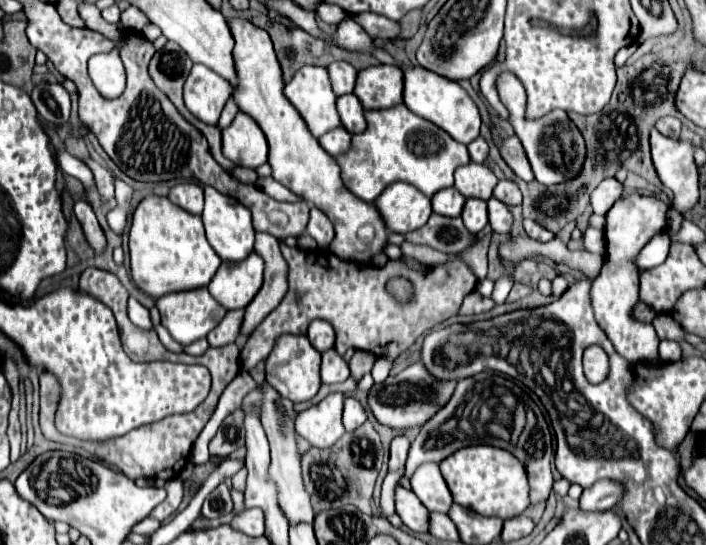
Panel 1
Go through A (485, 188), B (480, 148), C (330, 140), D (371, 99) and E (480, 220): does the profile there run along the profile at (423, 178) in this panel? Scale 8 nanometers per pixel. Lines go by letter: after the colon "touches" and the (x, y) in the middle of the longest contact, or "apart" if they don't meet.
A: touches (455, 171)
B: touches (468, 153)
C: touches (347, 149)
D: touches (383, 108)
E: apart

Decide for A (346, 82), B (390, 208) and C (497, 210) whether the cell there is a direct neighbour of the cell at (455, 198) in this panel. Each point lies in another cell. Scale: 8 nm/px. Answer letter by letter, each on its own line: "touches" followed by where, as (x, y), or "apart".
A: apart
B: touches (431, 205)
C: apart

